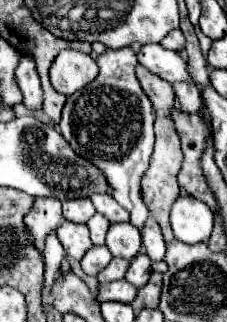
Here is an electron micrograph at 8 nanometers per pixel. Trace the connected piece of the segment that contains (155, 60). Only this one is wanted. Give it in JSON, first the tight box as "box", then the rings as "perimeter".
{"box":[138,44,196,84],"perimeter":[[[144,44],[142,50],[138,52],[138,62],[170,84],[174,82],[196,84],[188,72],[188,62],[182,58],[182,54],[168,50],[162,44]]]}

